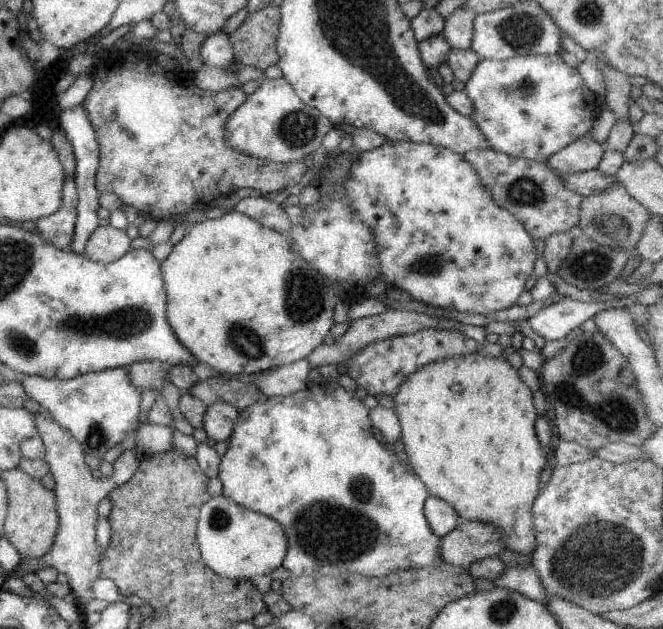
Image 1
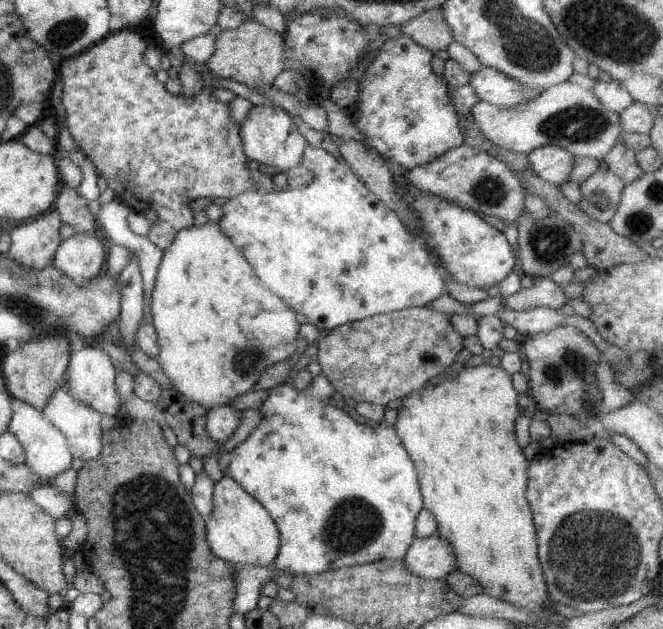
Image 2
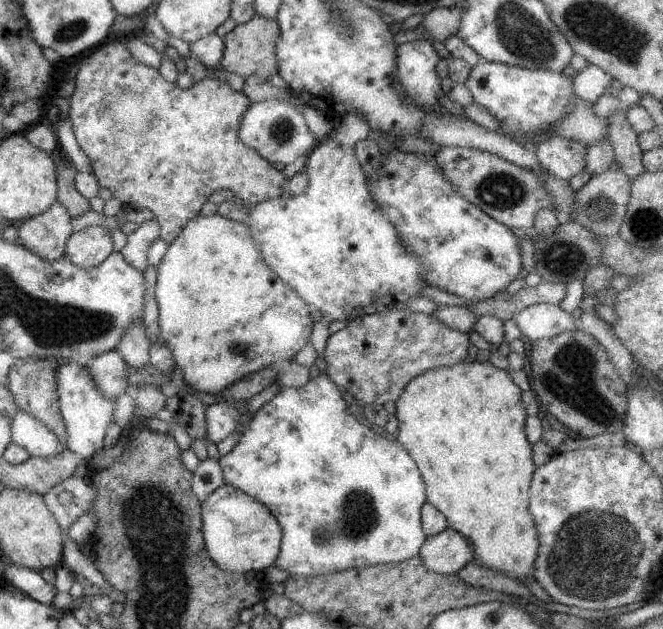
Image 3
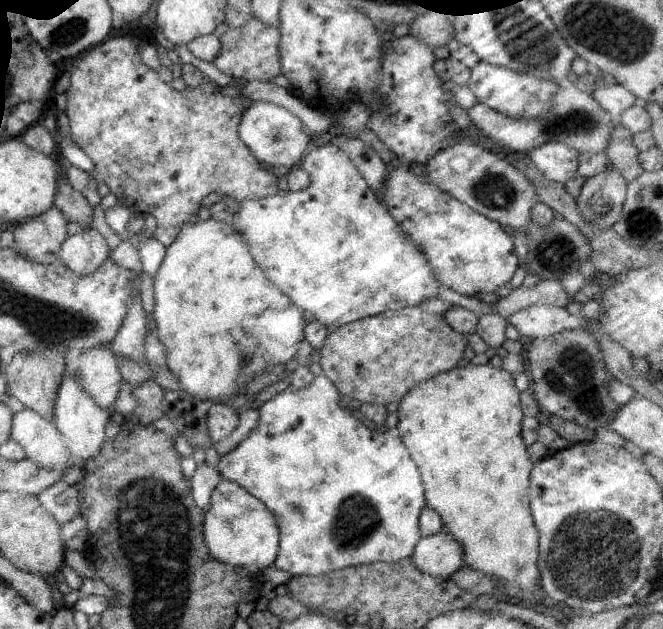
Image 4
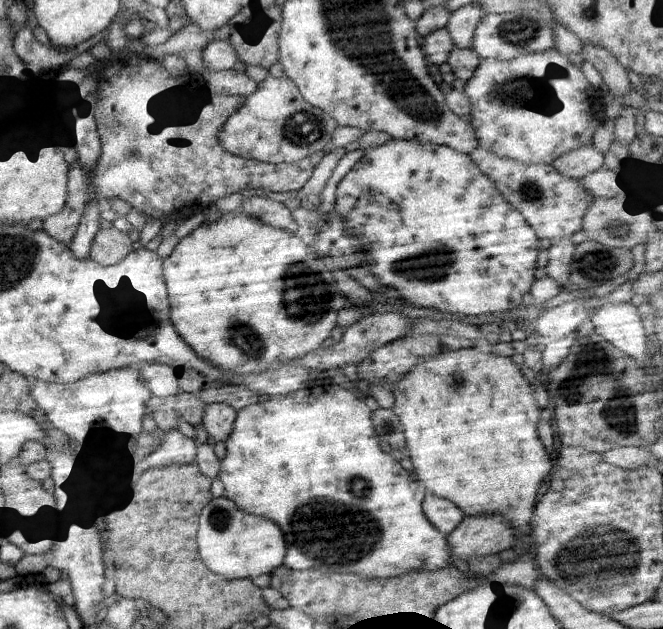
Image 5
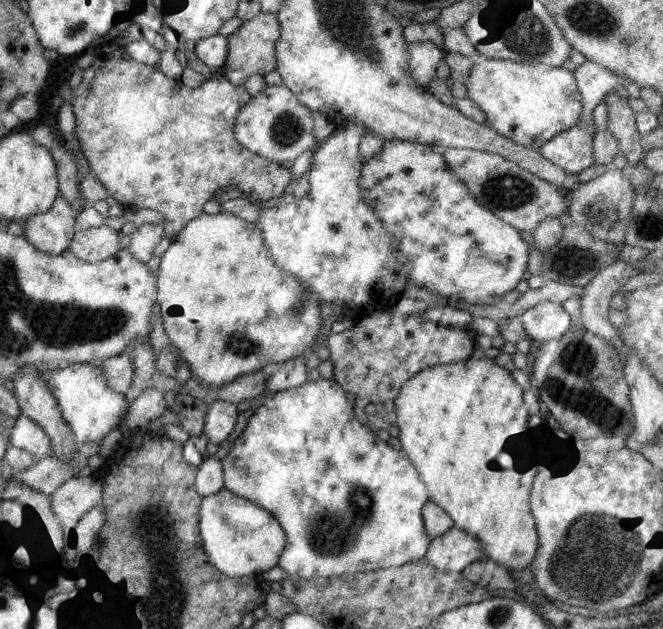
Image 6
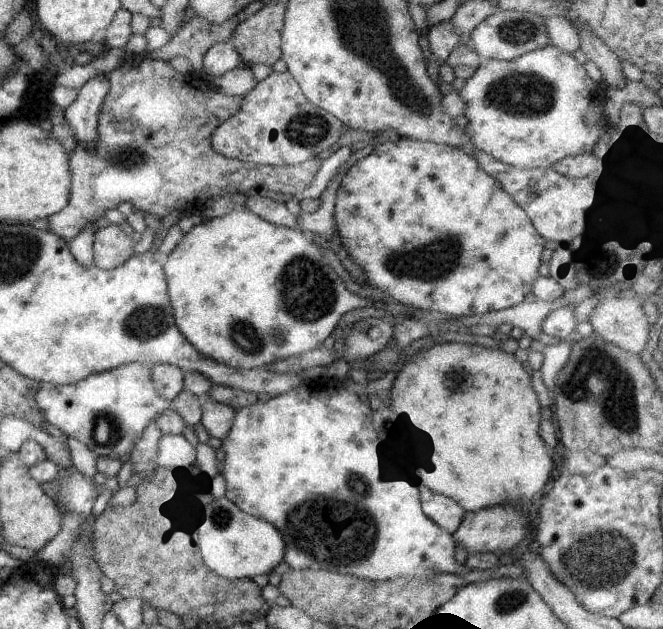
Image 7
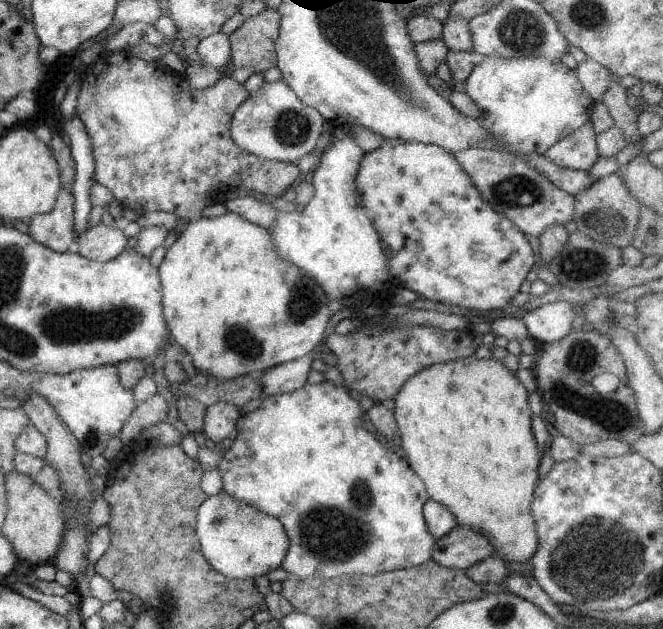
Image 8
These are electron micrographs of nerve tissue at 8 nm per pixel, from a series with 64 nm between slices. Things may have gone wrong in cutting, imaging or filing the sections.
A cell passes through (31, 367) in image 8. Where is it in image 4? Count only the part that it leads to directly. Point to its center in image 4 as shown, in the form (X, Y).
(11, 302)

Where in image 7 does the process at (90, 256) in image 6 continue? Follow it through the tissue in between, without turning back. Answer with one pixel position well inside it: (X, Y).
(111, 246)

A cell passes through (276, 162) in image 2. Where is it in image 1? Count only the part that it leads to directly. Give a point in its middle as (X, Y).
(273, 124)

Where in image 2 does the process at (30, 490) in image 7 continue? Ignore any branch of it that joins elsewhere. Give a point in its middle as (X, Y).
(24, 536)

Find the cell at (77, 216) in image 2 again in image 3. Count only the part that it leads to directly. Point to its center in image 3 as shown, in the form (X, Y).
(76, 203)

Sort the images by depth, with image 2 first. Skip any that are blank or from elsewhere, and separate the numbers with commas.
2, 4, 3, 6, 8, 1, 5, 7

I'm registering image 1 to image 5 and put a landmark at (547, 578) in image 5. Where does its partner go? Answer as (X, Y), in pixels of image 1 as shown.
(547, 578)

